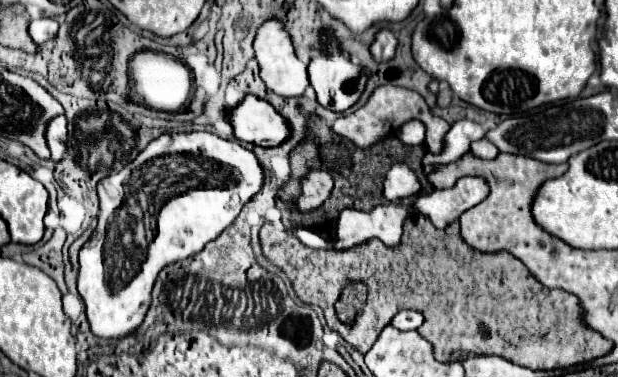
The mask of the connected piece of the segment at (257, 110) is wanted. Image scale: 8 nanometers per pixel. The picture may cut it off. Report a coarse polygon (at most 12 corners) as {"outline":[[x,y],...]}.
{"outline":[[253,94],[227,110],[235,138],[271,148],[289,136],[275,108]]}

